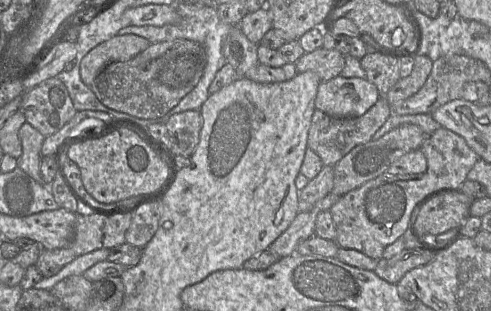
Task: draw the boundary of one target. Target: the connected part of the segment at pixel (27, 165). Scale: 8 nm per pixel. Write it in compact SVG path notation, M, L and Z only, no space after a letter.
M28 122L19 130L22 144L22 155L18 159L18 167L35 181L43 183L40 163L42 159L41 148L45 137Z

